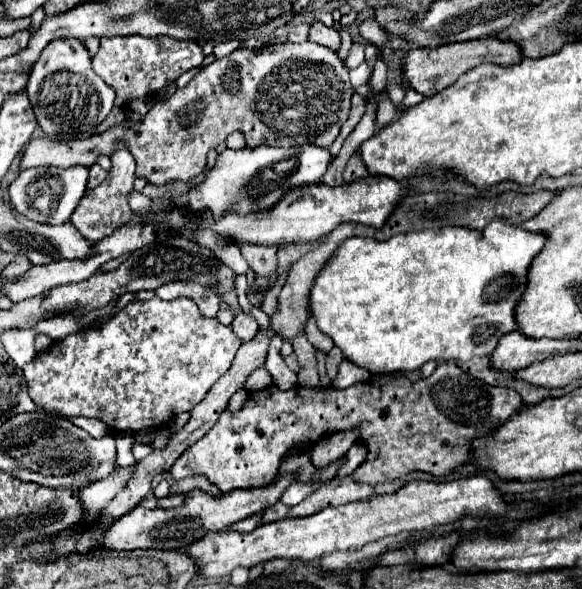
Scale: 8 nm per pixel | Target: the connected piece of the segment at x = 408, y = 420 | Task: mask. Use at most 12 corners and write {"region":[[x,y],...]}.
{"region":[[453,362],[415,384],[249,392],[175,460],[267,486],[293,444],[361,428],[359,482],[447,476],[519,414]]}

